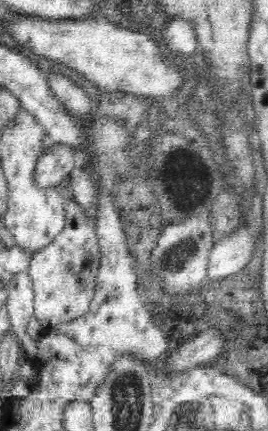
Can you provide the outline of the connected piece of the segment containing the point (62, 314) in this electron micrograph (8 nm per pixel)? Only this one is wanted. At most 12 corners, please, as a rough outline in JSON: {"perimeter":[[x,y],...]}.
{"perimeter":[[70,175],[65,228],[28,269],[45,330],[88,311],[101,258]]}

